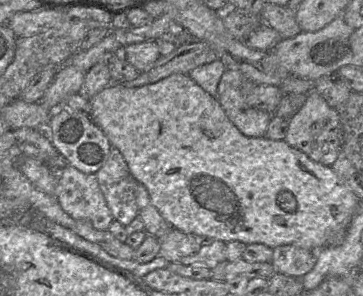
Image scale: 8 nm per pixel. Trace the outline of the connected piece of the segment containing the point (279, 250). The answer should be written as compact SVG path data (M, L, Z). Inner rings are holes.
M280 245L273 249L271 264L275 273L301 278L316 263L316 252L295 245Z

